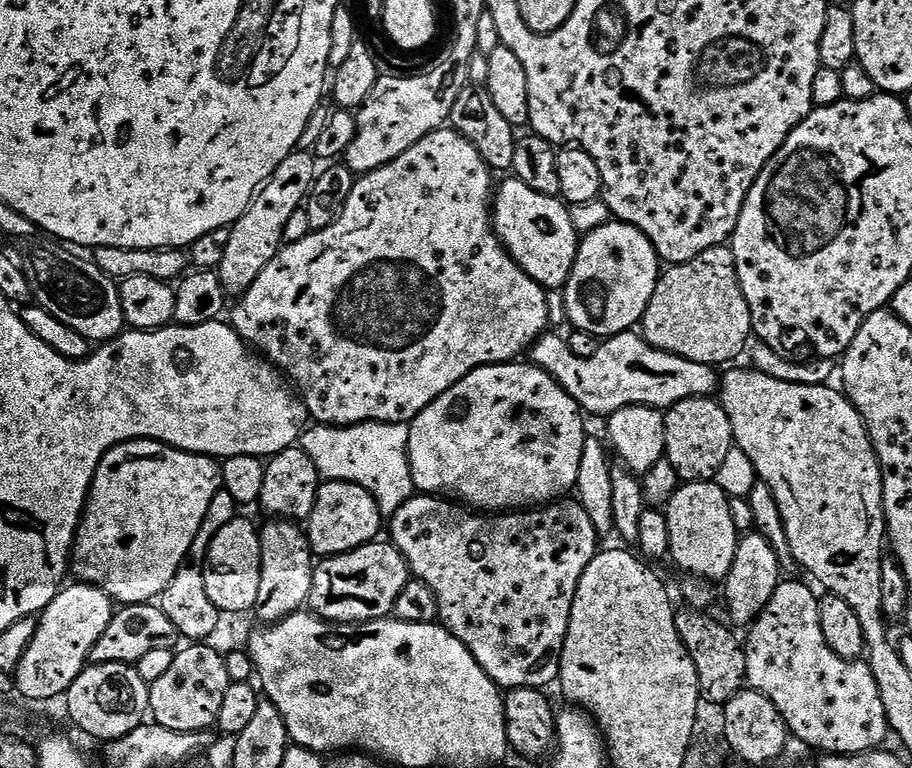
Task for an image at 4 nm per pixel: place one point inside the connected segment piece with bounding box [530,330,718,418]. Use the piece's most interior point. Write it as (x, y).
(626, 370)

